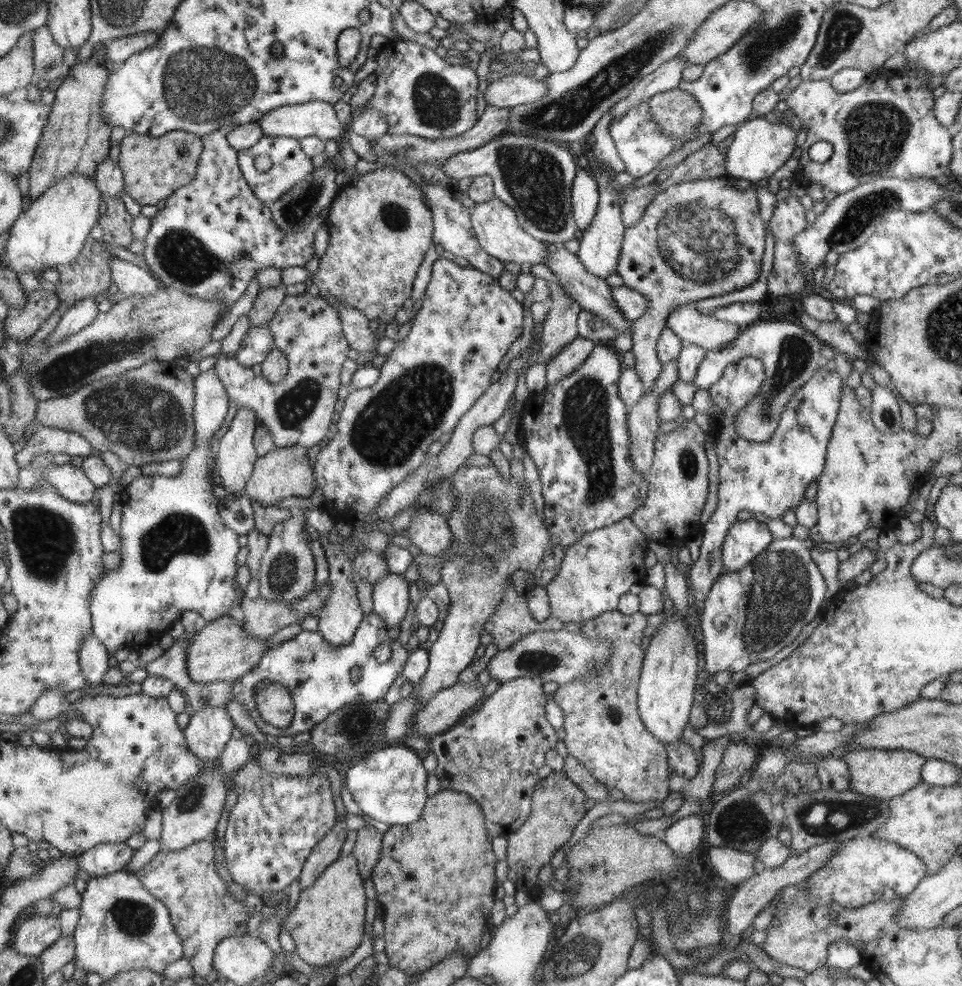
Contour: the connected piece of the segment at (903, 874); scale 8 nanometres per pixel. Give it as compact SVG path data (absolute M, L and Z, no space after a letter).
M865 835L842 843L828 864L808 878L812 901L816 905L838 903L845 908L858 908L882 899L884 888L892 889L899 896L906 896L916 889L926 877L926 865L916 854L884 840Z

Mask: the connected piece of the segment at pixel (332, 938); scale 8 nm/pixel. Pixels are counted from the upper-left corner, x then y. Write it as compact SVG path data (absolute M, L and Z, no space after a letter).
M352 854L334 860L314 882L314 886L301 890L296 908L282 921L282 926L295 942L295 954L313 966L326 966L340 958L349 957L359 947L364 936L366 898L364 880L359 876L357 861Z

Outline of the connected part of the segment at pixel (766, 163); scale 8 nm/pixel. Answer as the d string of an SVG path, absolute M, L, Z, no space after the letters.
M752 116L739 125L734 139L727 147L725 170L728 175L753 183L769 178L791 158L796 142L795 123L788 119L768 121L764 117Z

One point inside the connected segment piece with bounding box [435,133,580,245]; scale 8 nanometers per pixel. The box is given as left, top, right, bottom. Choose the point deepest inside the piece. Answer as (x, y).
(533, 177)

